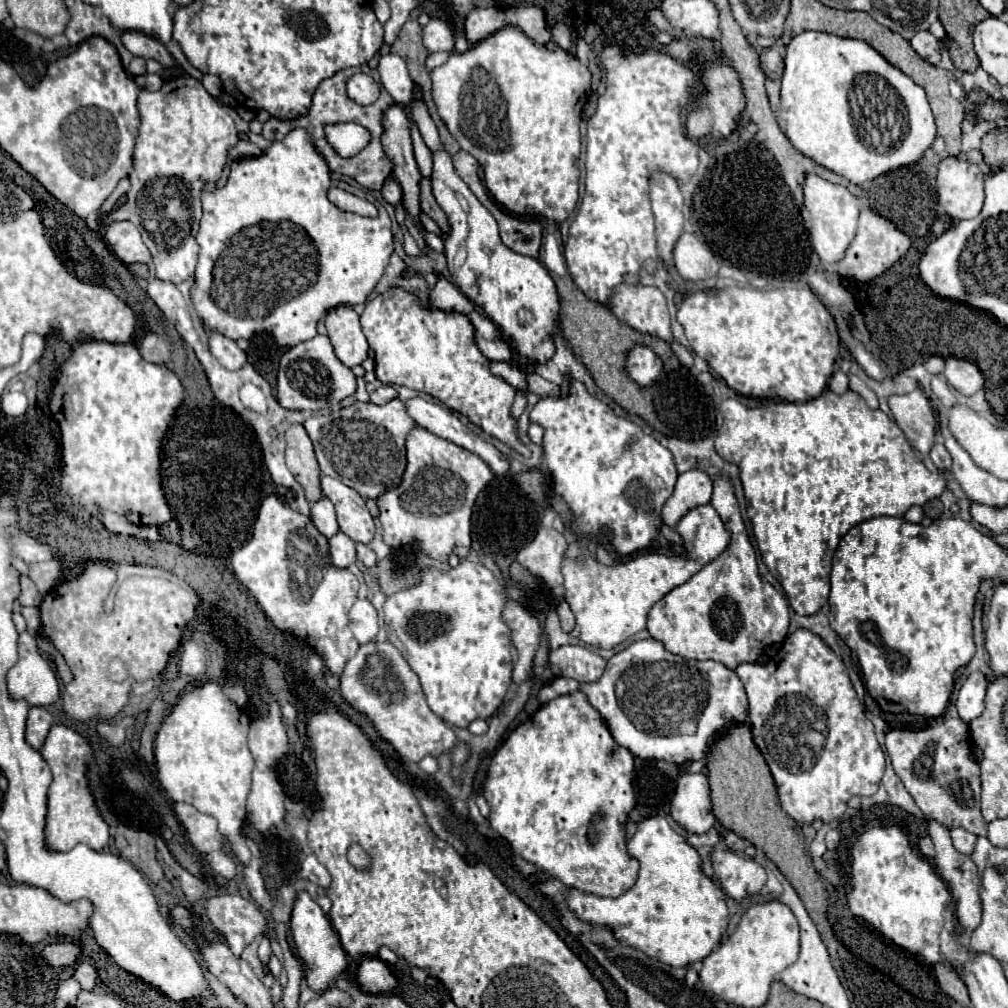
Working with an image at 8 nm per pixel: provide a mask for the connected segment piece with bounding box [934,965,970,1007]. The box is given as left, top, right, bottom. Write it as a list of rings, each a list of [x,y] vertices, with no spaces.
[[[936,965],[936,967],[934,967],[934,975],[936,975],[936,979],[938,979],[940,989],[942,989],[946,995],[950,995],[956,1003],[960,1003],[960,1005],[964,1005],[964,1007],[970,1003],[966,985],[958,979],[958,975],[956,975],[954,969],[944,967],[944,965]]]

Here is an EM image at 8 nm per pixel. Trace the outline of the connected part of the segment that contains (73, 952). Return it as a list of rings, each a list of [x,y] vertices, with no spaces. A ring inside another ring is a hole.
[[[50,943],[44,947],[42,957],[52,965],[52,967],[66,967],[74,963],[80,955],[80,949],[76,943]]]

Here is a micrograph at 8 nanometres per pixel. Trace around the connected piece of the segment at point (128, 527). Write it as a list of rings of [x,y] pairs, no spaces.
[[[110,511],[104,513],[102,523],[106,525],[108,531],[118,533],[118,535],[130,535],[130,537],[134,537],[138,533],[138,527],[134,523],[130,523],[124,515],[116,515],[116,513],[110,513]]]

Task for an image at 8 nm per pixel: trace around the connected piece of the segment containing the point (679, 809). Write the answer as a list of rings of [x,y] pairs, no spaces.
[[[702,773],[696,775],[682,775],[678,779],[676,793],[672,797],[672,817],[676,823],[680,823],[686,831],[692,833],[706,833],[716,817],[710,809],[710,795],[708,795],[708,781]]]

